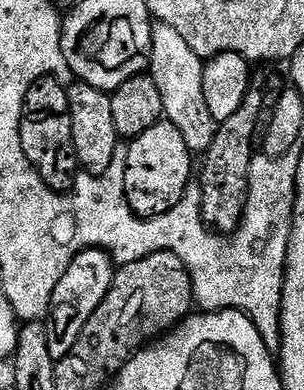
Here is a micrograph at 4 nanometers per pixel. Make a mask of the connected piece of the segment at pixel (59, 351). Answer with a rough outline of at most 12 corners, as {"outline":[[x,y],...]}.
{"outline":[[80,250],[44,319],[54,360],[67,356],[111,288],[115,258]]}

